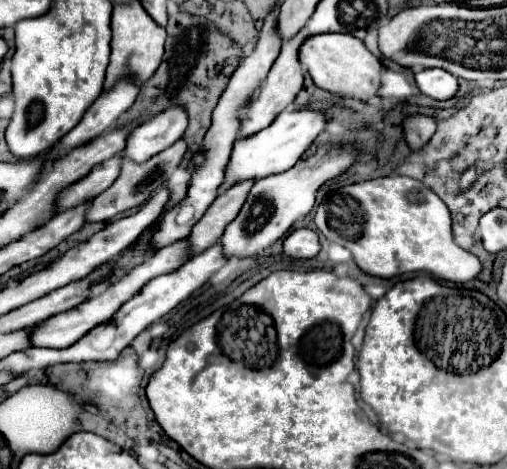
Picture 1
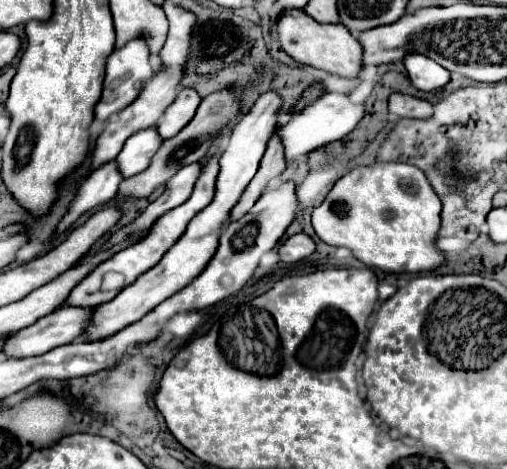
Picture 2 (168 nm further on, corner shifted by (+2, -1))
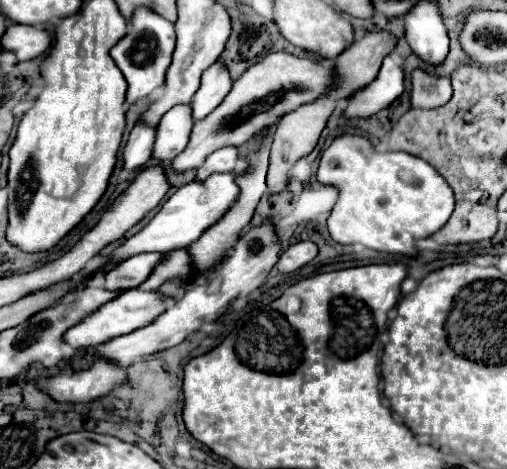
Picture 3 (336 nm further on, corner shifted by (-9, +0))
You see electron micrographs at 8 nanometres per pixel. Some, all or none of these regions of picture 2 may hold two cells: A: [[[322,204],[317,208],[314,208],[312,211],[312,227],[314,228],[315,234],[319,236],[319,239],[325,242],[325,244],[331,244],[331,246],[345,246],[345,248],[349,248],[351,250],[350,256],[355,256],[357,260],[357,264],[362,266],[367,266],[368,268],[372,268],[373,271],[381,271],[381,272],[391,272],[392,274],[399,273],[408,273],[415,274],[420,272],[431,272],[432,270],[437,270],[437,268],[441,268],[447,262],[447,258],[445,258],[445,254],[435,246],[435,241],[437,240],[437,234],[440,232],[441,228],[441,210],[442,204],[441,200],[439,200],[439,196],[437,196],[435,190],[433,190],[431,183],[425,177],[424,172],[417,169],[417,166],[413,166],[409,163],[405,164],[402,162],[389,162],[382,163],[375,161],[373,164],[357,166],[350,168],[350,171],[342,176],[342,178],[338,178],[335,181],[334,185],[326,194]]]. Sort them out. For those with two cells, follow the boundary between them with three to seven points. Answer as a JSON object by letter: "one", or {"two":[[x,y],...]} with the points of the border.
{"A":"one"}

